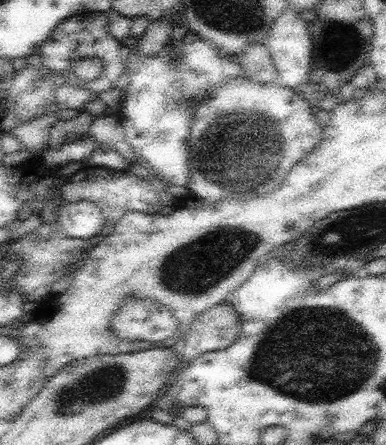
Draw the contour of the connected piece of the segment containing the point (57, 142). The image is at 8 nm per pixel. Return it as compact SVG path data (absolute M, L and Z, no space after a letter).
M85 111L80 112L71 120L59 120L50 127L49 146L60 149L63 145L87 135L89 127L92 126L95 117Z

